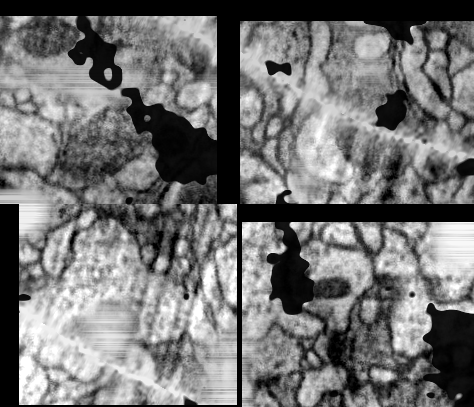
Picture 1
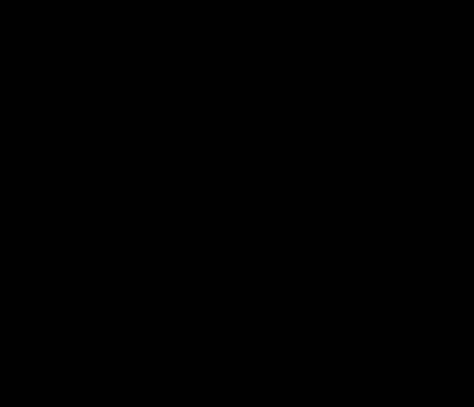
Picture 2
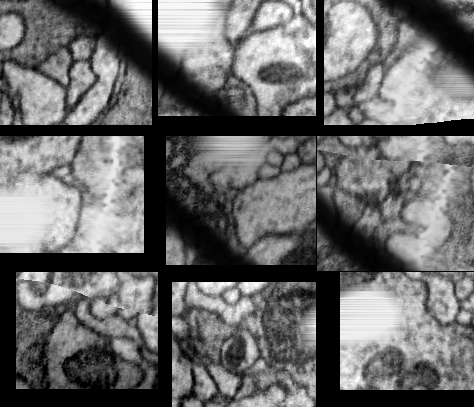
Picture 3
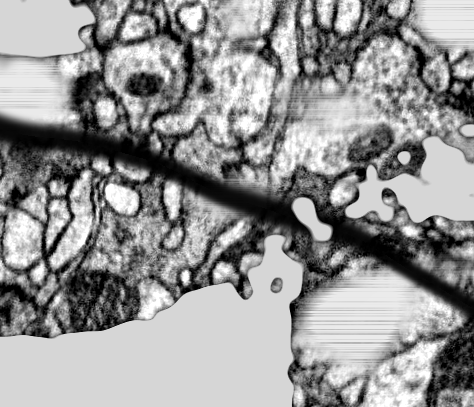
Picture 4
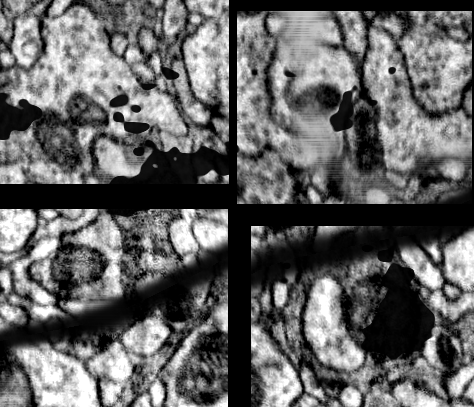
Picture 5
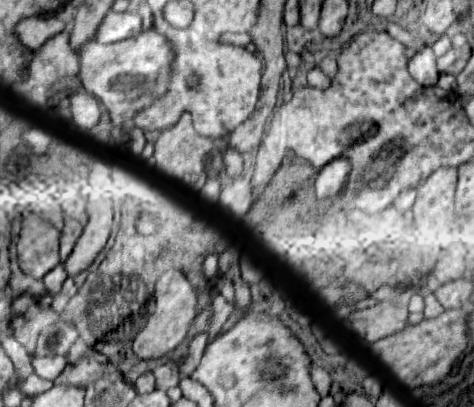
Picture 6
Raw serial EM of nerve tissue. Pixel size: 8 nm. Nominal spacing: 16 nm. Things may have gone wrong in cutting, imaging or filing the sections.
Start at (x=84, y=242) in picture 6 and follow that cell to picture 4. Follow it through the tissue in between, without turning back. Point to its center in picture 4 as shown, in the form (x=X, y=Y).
(x=70, y=244)

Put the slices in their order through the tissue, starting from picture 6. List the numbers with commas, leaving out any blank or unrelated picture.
6, 4, 1, 3, 5

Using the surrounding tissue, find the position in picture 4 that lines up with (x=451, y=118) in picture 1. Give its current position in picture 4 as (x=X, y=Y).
(x=43, y=268)

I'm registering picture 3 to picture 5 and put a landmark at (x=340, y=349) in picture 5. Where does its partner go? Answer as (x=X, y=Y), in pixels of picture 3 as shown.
(x=335, y=59)

